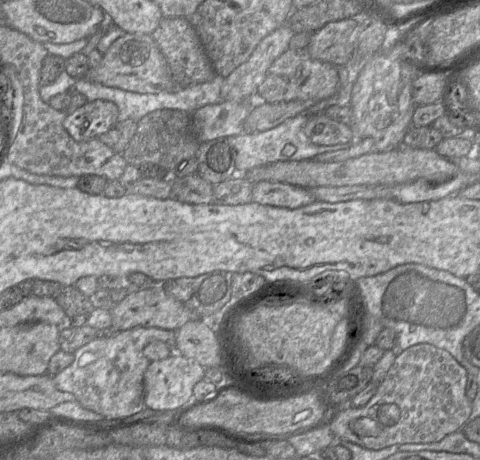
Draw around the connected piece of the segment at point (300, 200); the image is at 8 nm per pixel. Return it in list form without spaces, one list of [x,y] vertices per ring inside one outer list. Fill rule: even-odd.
[[[261,181],[252,190],[252,202],[262,205],[295,209],[316,201],[309,189],[282,182]]]

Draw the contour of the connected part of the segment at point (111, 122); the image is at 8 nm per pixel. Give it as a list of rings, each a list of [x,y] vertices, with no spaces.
[[[106,100],[87,102],[63,122],[63,127],[76,142],[99,138],[118,122],[119,110],[116,104]]]

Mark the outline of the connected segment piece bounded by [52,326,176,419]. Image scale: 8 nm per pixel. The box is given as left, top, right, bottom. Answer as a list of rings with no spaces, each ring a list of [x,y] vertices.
[[[137,326],[106,338],[94,339],[77,349],[73,353],[73,362],[53,375],[52,380],[59,390],[73,394],[83,407],[107,419],[134,415],[146,408],[143,379],[151,361],[144,356],[143,349],[154,340],[167,343],[175,351],[176,331]]]

